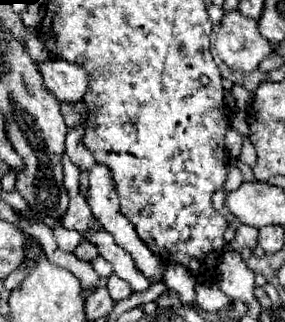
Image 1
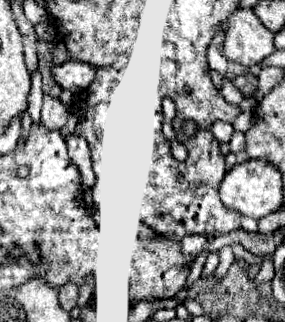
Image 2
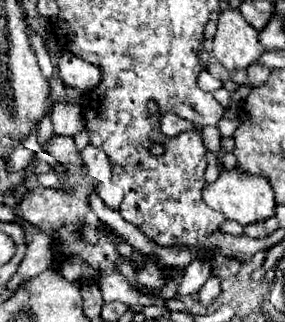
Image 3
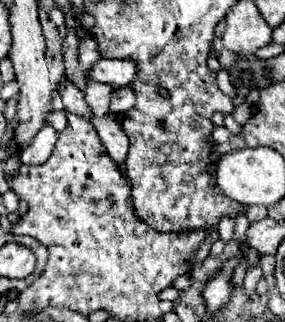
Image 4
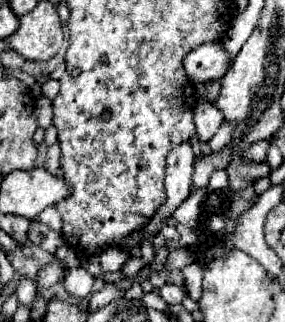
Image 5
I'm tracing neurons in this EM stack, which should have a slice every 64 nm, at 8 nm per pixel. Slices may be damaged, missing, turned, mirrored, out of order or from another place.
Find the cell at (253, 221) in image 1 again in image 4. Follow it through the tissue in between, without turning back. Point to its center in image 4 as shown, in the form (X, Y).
(251, 176)

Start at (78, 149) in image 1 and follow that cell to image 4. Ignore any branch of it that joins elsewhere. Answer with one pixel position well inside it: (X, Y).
(74, 99)

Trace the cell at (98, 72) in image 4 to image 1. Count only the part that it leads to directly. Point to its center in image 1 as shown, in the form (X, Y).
(67, 81)

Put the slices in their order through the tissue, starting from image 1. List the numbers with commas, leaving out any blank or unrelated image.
1, 5, 3, 2, 4

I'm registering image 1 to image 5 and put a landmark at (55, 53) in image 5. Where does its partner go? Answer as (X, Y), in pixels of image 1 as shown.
(224, 61)

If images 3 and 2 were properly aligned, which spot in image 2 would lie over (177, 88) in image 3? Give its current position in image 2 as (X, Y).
(191, 90)

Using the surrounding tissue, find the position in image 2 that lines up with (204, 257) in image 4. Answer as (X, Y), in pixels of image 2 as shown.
(206, 266)

